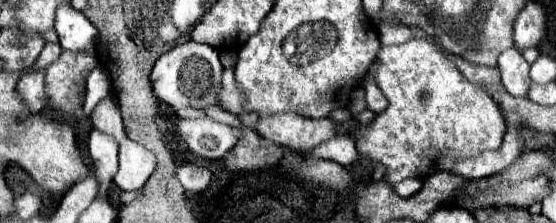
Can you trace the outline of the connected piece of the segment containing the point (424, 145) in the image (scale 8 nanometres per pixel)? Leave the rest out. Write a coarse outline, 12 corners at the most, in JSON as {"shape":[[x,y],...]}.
{"shape":[[428,40],[380,46],[356,130],[386,182],[502,144],[498,104]]}

